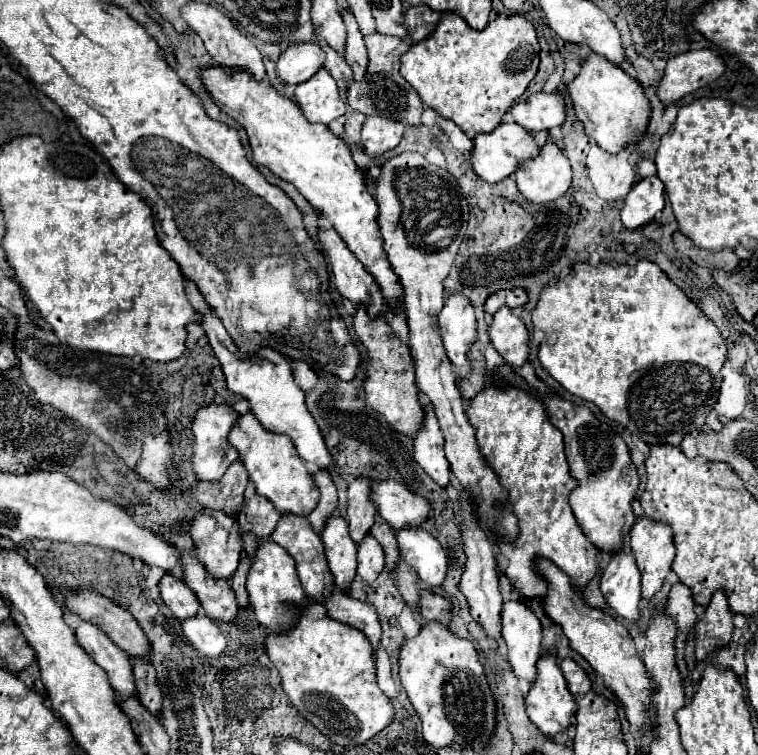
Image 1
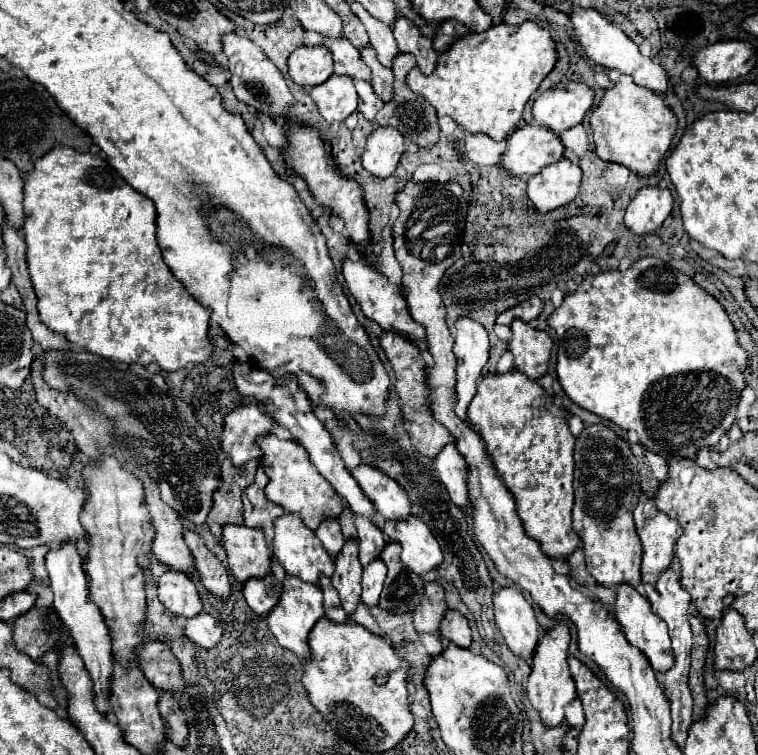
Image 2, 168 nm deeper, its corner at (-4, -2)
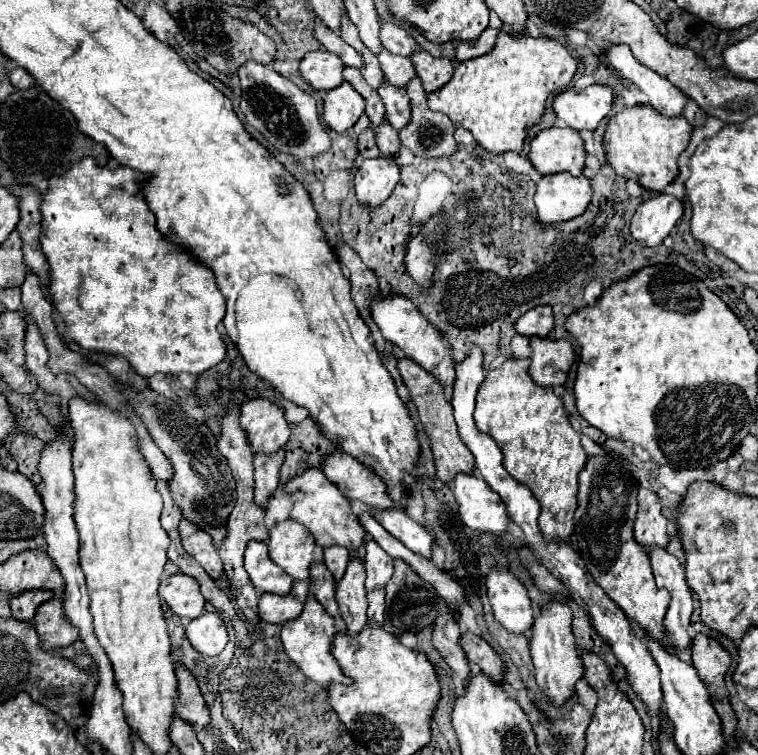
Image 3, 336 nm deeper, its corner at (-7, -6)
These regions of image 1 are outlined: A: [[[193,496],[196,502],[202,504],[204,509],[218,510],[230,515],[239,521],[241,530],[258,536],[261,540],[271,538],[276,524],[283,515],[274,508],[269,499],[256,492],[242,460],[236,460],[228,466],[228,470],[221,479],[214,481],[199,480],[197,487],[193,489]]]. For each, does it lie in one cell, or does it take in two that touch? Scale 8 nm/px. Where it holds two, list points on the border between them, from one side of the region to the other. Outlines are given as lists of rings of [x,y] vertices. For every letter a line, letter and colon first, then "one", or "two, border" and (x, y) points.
A: two, border (249, 481), (243, 491), (242, 506), (236, 519)

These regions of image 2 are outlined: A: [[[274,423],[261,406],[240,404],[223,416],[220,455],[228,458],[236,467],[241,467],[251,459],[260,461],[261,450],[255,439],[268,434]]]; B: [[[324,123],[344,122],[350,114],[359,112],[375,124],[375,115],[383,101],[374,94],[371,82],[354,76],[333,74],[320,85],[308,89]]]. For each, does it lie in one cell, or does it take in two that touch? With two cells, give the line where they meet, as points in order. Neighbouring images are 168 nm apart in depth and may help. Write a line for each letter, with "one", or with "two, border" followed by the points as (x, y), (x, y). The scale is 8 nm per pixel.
A: one
B: two, border (350, 76), (350, 82), (356, 92), (357, 111)

